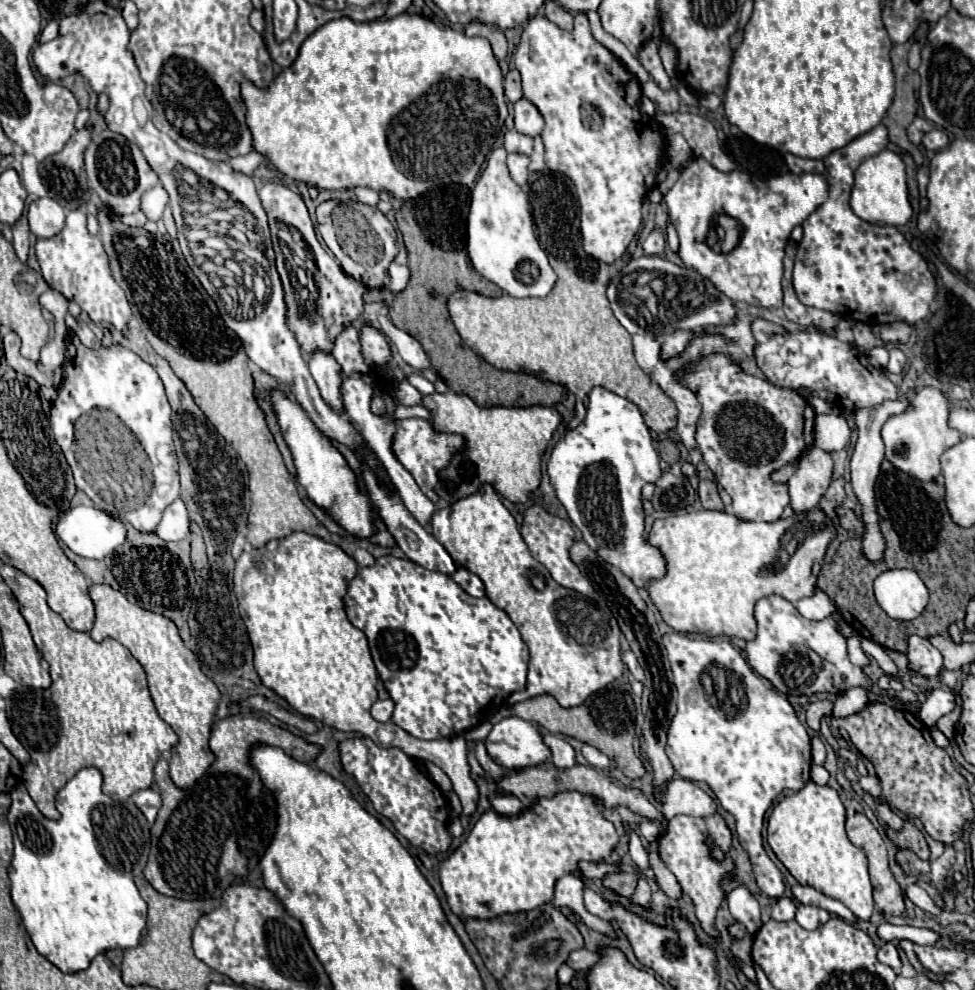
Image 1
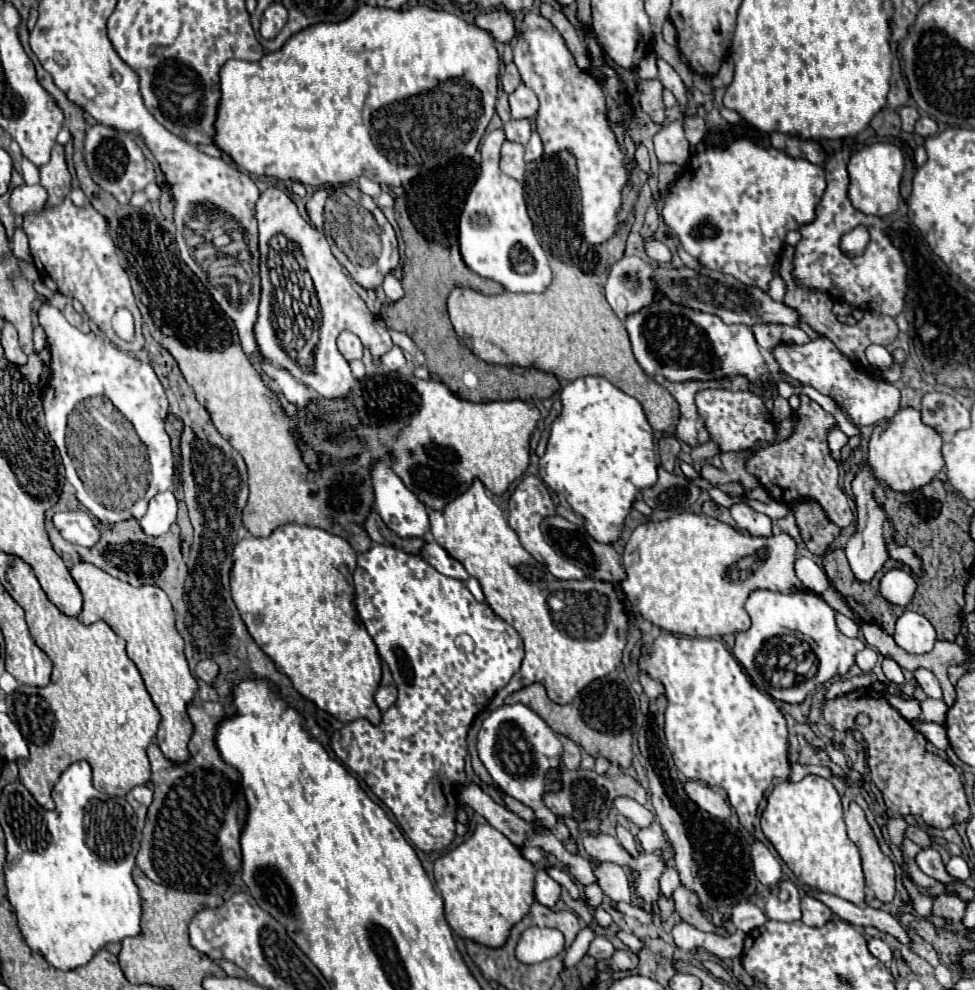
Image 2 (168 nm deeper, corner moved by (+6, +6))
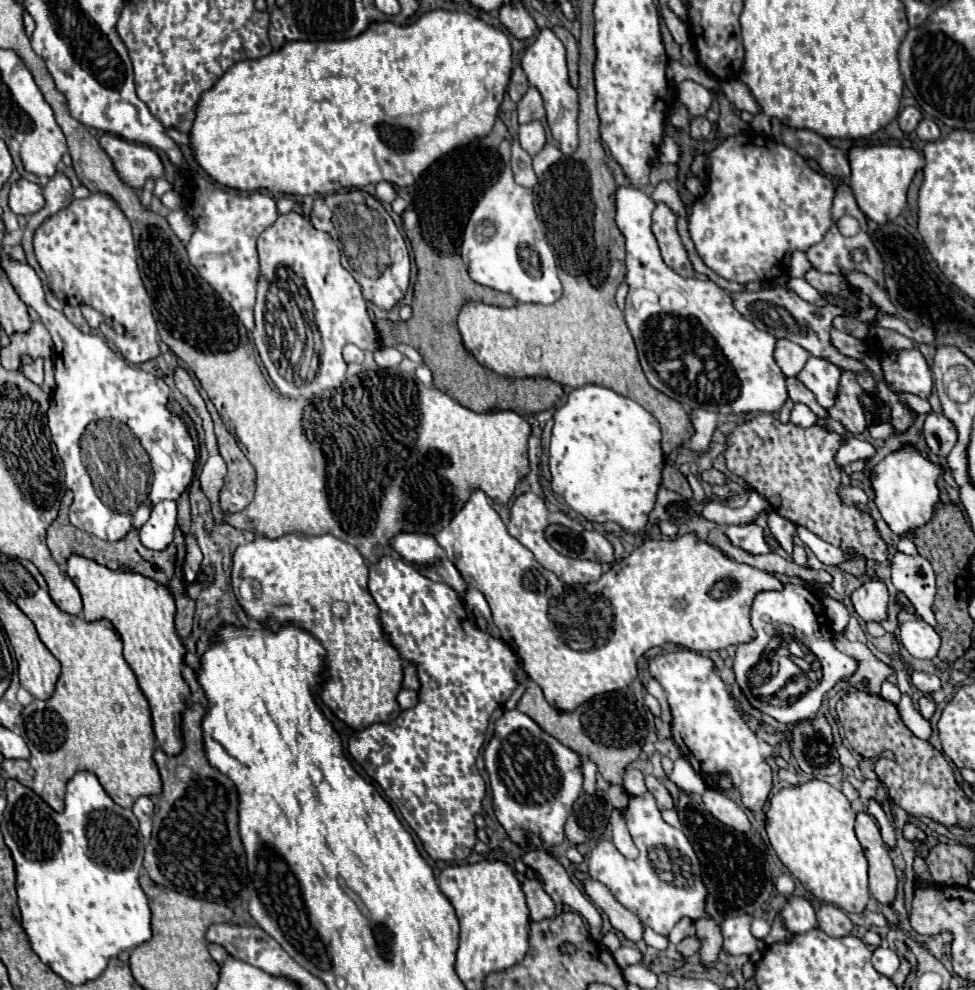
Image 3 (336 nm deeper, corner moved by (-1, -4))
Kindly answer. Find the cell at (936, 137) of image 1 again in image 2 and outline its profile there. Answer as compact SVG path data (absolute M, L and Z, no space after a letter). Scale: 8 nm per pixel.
M922 116L922 118L916 122L916 134L924 136L924 138L928 138L928 136L932 136L932 134L936 134L936 132L938 132L938 126L936 126L936 122L934 122L932 118Z

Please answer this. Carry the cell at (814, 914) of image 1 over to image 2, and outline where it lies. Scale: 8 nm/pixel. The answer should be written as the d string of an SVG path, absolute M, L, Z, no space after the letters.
M804 896L802 898L802 922L808 926L824 926L828 920L832 920L834 912L820 902L814 896Z

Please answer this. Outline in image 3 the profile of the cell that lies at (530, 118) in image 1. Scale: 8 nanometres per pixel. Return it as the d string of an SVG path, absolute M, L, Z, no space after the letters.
M529 88L527 94L517 102L517 112L519 112L519 124L527 124L533 120L545 118L543 100L541 100L541 94L537 88Z

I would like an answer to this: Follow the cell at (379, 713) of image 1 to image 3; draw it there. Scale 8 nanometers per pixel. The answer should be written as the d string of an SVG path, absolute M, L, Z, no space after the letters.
M401 690L397 696L397 704L401 710L413 708L417 704L417 692L415 690Z

